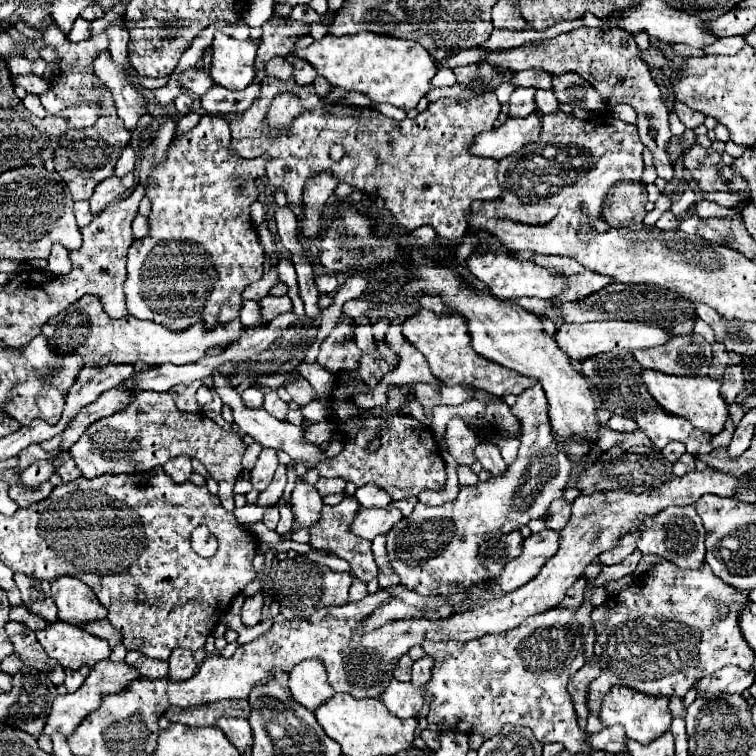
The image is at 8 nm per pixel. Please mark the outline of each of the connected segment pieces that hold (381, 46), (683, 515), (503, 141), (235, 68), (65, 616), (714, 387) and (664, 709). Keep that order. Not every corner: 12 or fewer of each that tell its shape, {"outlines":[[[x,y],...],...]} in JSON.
{"outlines":[[[327,34],[295,56],[405,112],[431,90],[419,42]],[[669,506],[639,528],[639,550],[697,568],[705,528],[695,506]],[[507,118],[479,134],[469,152],[501,160],[535,142],[541,120]],[[215,32],[213,82],[227,90],[255,78],[257,42]],[[73,576],[51,582],[57,618],[75,626],[107,610]],[[641,370],[655,402],[707,434],[729,416],[721,380]],[[613,686],[601,724],[649,744],[669,730],[669,698]]]}

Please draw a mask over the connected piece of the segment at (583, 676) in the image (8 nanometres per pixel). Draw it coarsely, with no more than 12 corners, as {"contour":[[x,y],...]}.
{"contour":[[597,662],[585,664],[569,680],[579,726],[587,724],[587,686],[599,676]]}

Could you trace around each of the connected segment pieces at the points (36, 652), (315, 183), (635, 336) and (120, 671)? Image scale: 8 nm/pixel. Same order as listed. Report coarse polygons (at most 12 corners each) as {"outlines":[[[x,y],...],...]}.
{"outlines":[[[19,622],[7,624],[15,654],[29,668],[63,684],[65,668],[33,642],[35,632]],[[331,172],[307,180],[301,236],[315,238],[339,180]],[[647,322],[555,326],[573,360],[663,346],[673,334]],[[103,660],[85,684],[57,696],[43,734],[73,734],[105,694],[139,678],[127,662]]]}

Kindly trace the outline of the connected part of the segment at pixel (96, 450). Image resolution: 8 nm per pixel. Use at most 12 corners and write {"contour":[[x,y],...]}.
{"contour":[[139,392],[69,452],[85,478],[197,458],[233,512],[239,434]]}

